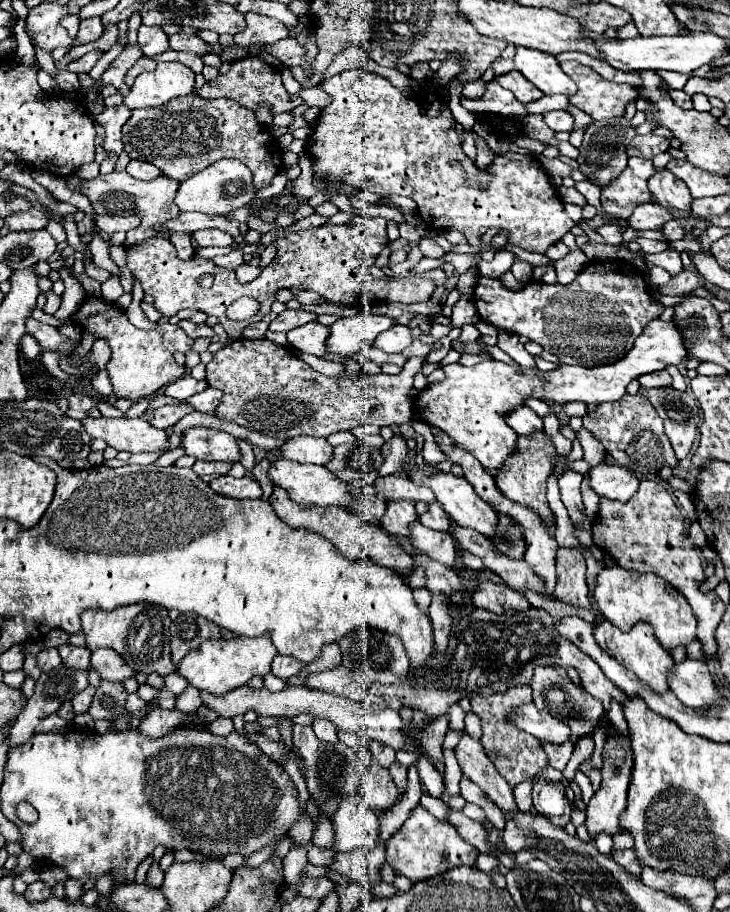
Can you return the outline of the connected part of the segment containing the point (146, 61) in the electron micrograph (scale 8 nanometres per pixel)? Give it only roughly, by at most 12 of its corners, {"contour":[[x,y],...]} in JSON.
{"contour":[[141,58],[127,70],[125,84],[133,86],[141,72],[155,70],[155,60]]}

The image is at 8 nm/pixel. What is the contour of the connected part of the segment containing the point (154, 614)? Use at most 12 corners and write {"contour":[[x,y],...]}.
{"contour":[[167,608],[85,610],[87,648],[135,672],[175,672]]}

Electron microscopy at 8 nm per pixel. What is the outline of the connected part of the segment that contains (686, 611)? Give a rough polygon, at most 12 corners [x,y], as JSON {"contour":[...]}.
{"contour":[[607,566],[593,592],[629,630],[649,622],[667,650],[697,640],[685,596],[657,574]]}

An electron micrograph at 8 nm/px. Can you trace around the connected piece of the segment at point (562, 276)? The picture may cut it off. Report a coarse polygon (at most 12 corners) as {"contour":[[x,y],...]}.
{"contour":[[572,233],[562,241],[571,249],[555,262],[557,282],[569,284],[589,260],[578,246],[572,246]]}

